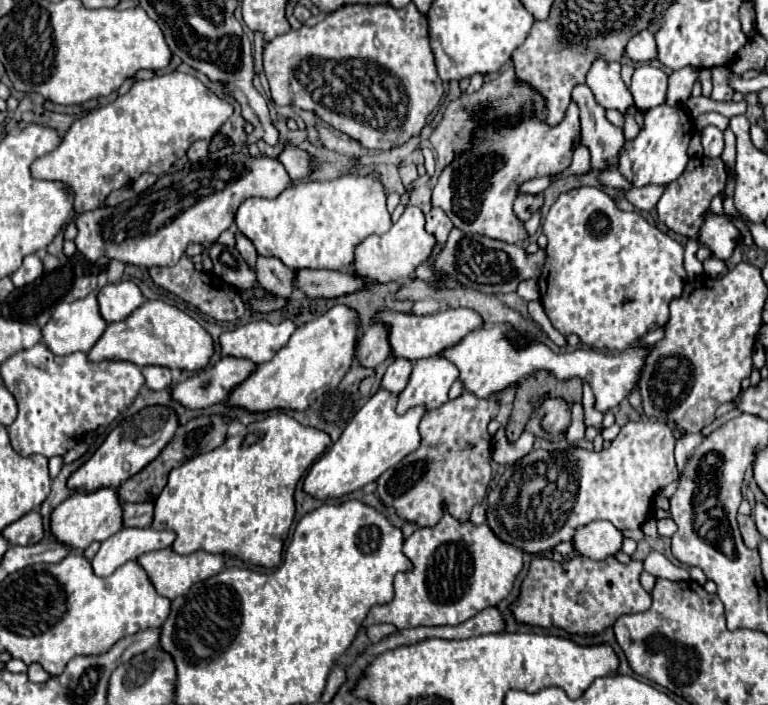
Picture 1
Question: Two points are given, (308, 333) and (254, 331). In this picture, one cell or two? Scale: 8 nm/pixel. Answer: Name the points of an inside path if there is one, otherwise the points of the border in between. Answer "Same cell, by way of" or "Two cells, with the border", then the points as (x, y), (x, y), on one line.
Two cells, with the border (256, 365), (272, 360), (273, 356), (287, 344), (291, 334), (296, 330), (297, 324)

